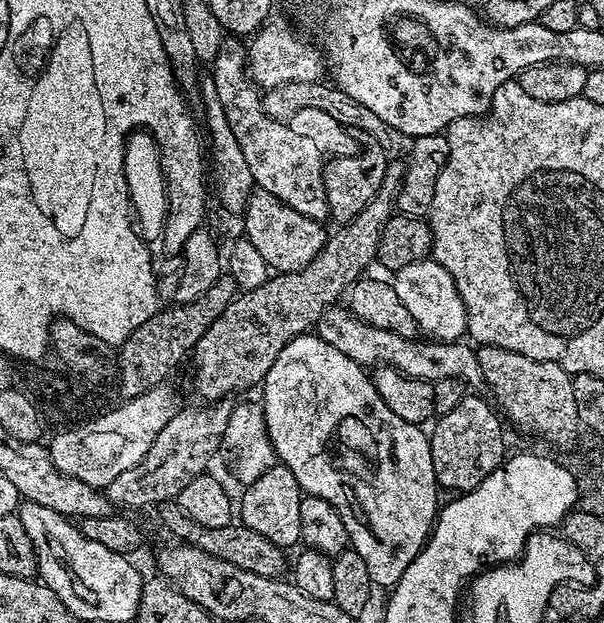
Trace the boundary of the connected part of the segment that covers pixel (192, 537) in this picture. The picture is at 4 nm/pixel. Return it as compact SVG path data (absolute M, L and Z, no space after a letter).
M174 501L161 504L157 508L156 514L162 518L163 525L175 535L173 537L175 540L200 549L212 557L220 557L220 561L228 561L228 565L236 565L236 569L244 569L248 573L256 573L260 577L269 579L279 578L285 567L287 570L287 552L283 548L272 545L272 541L268 541L268 537L260 537L260 533L256 533L252 529L241 525L231 525L220 529L205 527L189 519Z

